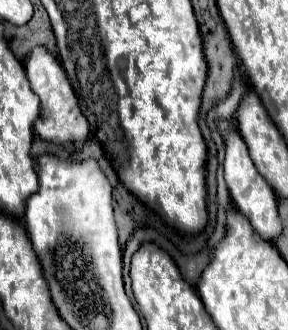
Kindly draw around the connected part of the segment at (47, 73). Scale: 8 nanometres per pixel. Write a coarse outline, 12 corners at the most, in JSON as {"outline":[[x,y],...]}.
{"outline":[[36,47],[24,67],[40,97],[34,131],[80,149],[90,125],[60,61]]}

